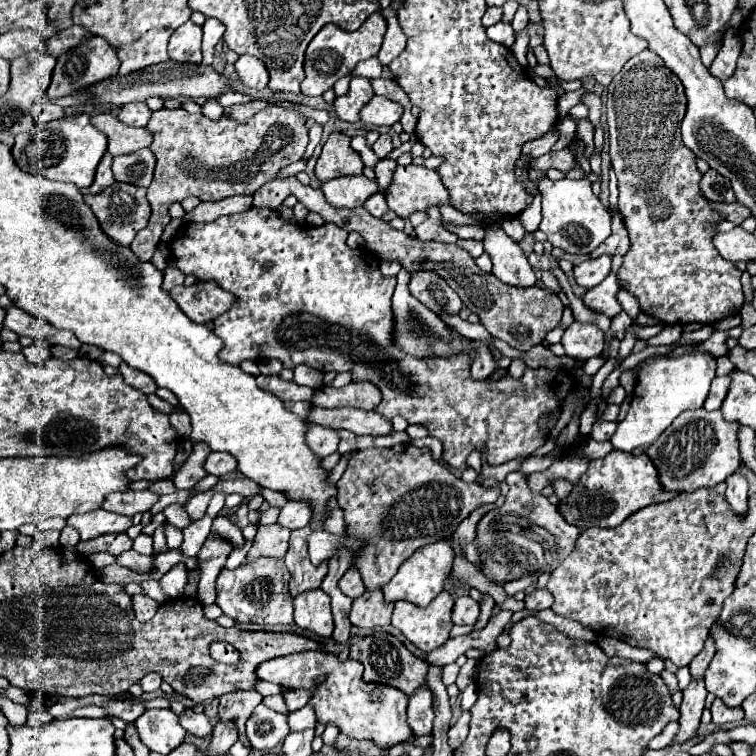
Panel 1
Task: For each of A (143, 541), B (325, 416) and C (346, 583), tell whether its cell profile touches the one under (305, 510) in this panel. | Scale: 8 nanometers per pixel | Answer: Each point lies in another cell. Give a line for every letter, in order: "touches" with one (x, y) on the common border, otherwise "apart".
A: apart
B: apart
C: apart

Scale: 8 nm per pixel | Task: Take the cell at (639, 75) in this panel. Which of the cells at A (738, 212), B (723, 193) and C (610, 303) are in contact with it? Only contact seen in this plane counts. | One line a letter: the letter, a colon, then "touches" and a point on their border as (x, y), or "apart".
A: touches (713, 209)
B: touches (700, 187)
C: touches (618, 281)

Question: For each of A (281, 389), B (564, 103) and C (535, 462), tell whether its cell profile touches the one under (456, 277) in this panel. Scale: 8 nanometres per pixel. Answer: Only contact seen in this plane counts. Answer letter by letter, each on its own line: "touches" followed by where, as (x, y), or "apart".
A: apart
B: apart
C: apart

